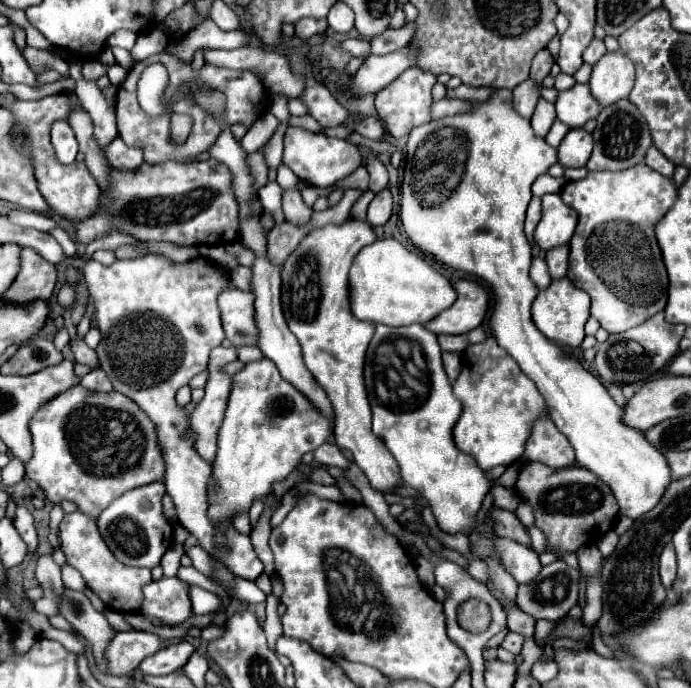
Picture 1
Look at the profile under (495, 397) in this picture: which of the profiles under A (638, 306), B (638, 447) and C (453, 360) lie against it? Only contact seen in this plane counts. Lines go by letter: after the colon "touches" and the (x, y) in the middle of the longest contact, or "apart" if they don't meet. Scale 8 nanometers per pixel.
A: apart
B: touches (522, 371)
C: touches (460, 368)

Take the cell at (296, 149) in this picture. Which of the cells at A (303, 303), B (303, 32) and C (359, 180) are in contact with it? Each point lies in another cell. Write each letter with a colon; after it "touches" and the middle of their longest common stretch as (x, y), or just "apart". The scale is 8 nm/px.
A: apart
B: apart
C: touches (348, 174)

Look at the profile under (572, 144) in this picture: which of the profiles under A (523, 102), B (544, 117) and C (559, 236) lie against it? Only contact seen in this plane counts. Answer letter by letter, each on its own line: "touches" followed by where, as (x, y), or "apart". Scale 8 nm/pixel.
A: apart
B: apart
C: apart

